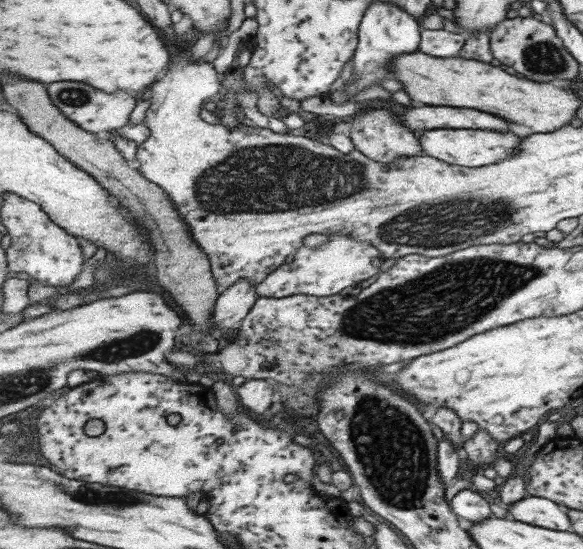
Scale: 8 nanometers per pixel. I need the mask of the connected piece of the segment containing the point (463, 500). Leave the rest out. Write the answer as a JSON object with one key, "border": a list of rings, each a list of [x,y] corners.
{"border":[[[474,488],[458,492],[450,501],[451,509],[455,511],[465,523],[479,523],[494,516],[490,504],[480,496]]]}

